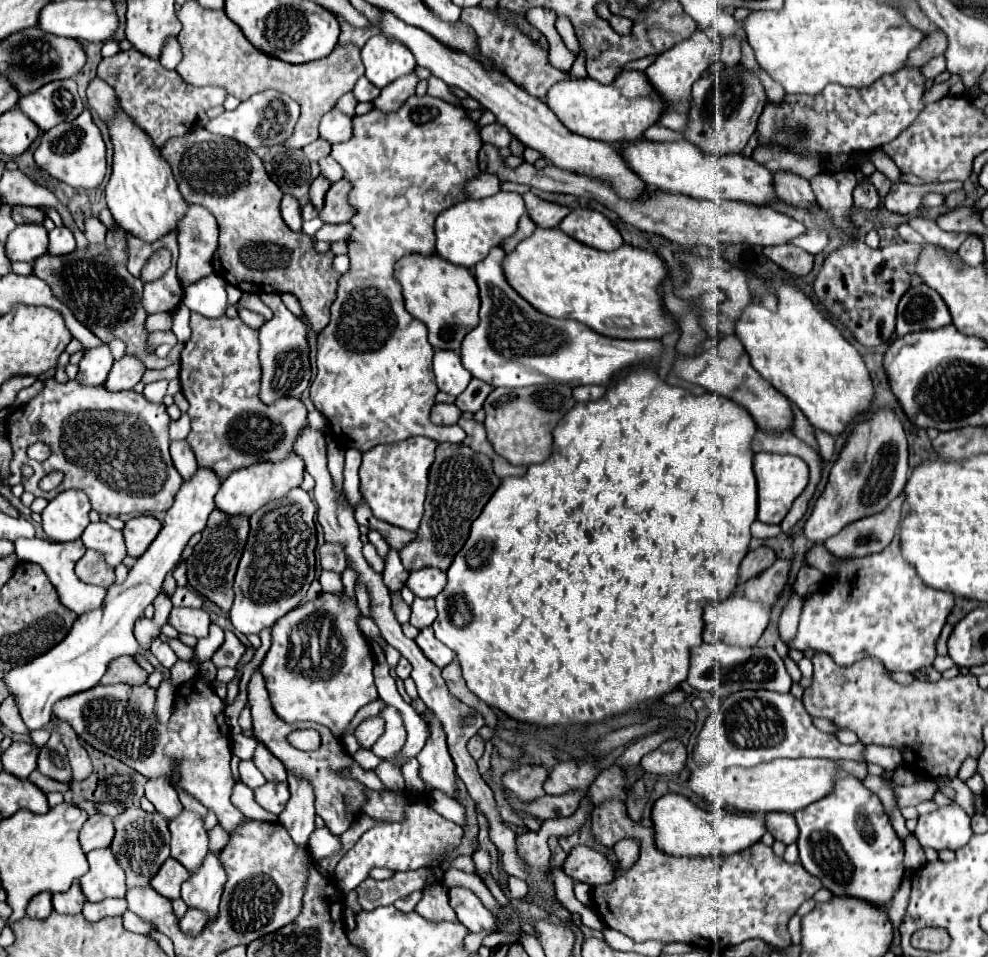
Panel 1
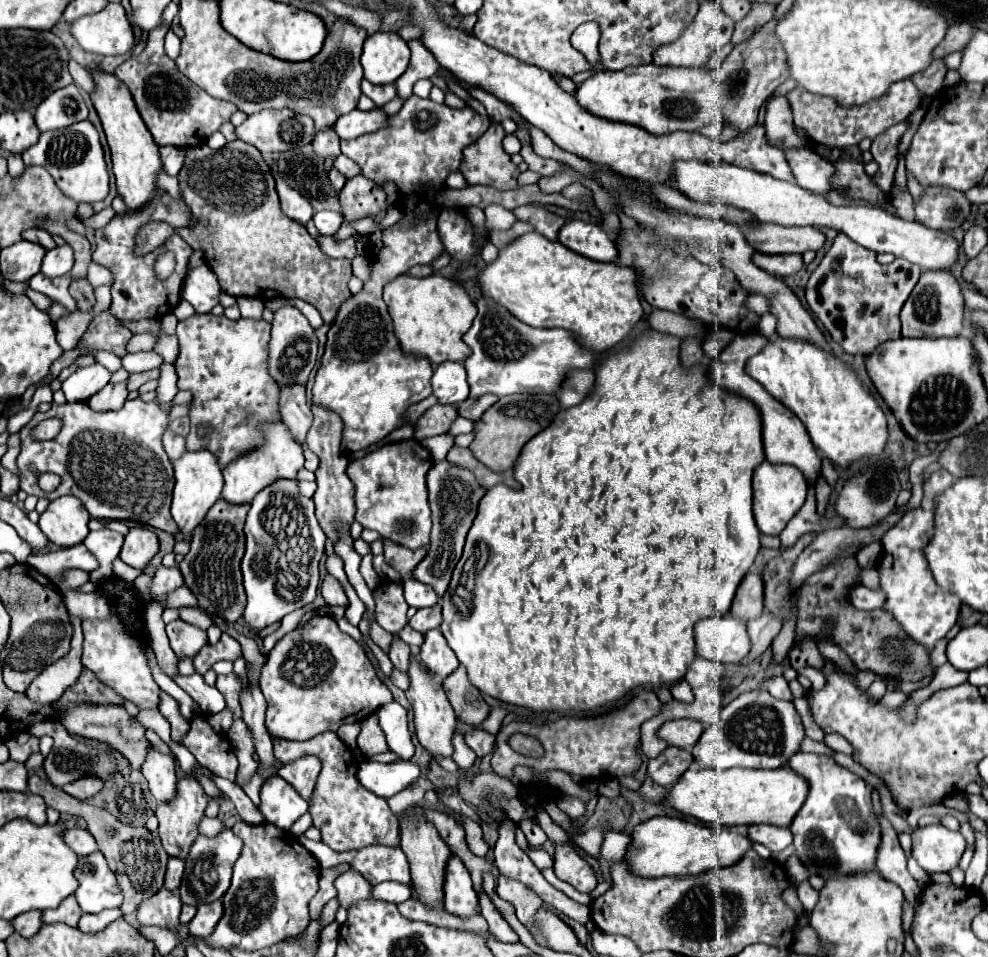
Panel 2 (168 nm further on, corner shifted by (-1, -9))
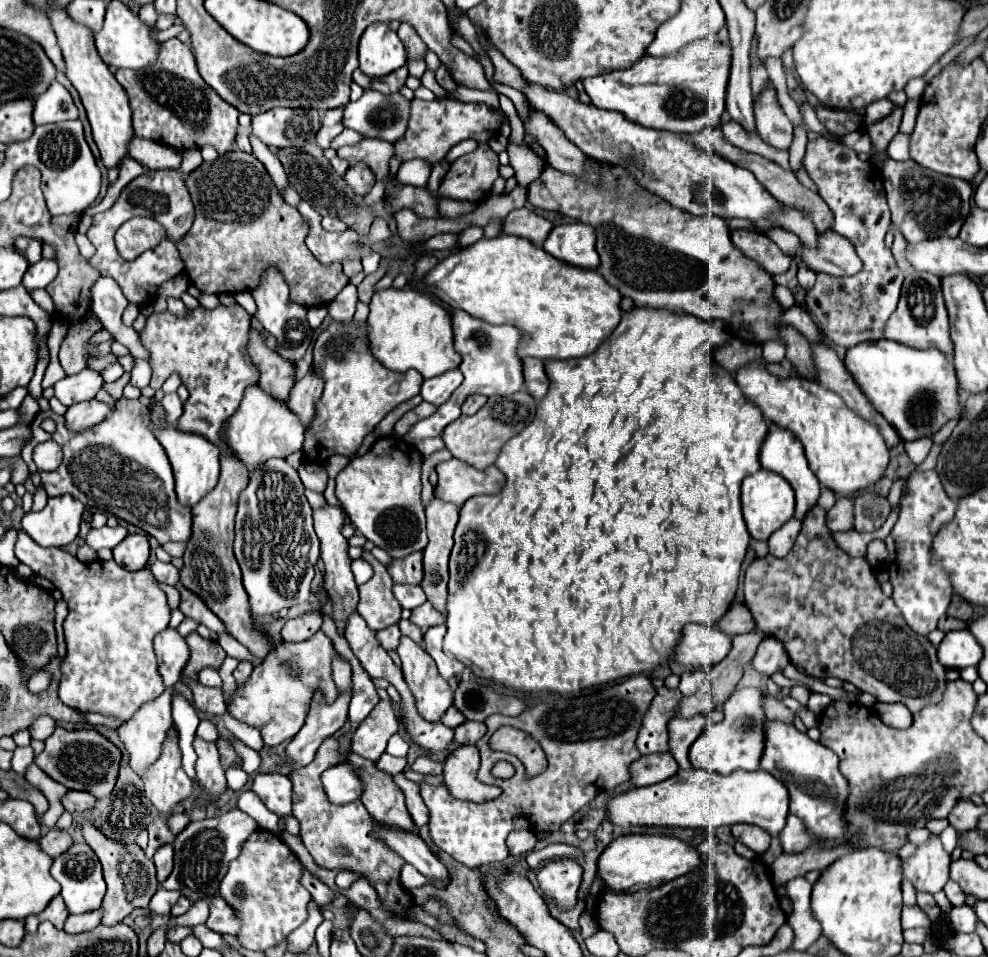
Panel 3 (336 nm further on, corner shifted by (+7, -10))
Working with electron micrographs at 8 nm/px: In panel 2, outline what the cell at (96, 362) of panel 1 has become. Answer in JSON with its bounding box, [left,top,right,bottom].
[62,363,112,403]

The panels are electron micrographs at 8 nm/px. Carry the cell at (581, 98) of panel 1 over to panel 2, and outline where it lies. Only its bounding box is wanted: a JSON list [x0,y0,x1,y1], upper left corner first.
[574,65,720,135]

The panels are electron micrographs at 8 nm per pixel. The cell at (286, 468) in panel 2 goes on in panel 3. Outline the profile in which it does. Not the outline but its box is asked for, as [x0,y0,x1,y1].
[224,384,304,472]

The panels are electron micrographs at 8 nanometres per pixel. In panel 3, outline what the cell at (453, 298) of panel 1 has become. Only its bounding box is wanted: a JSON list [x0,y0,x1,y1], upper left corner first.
[368,288,462,378]

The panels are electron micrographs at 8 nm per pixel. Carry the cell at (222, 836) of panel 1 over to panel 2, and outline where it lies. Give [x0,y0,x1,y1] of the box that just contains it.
[200,817,226,837]

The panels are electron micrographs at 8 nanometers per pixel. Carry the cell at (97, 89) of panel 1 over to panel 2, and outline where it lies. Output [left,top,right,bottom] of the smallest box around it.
[70,59,96,93]

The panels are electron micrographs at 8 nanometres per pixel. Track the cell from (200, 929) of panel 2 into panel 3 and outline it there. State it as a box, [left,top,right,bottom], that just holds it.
[206,898,240,936]

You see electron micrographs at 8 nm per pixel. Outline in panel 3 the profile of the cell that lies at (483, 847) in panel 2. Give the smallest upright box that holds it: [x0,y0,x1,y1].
[392,774,428,828]

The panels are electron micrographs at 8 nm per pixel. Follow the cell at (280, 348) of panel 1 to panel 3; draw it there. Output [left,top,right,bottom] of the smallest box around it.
[250,266,312,362]

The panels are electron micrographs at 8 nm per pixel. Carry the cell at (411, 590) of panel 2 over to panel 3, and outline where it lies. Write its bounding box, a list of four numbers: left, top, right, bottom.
[392,584,426,610]

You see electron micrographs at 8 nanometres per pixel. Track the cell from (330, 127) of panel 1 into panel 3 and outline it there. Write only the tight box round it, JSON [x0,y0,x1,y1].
[344,90,410,144]

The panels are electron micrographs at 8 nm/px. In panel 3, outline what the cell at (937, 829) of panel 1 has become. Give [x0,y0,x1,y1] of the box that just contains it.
[904,836,950,894]

